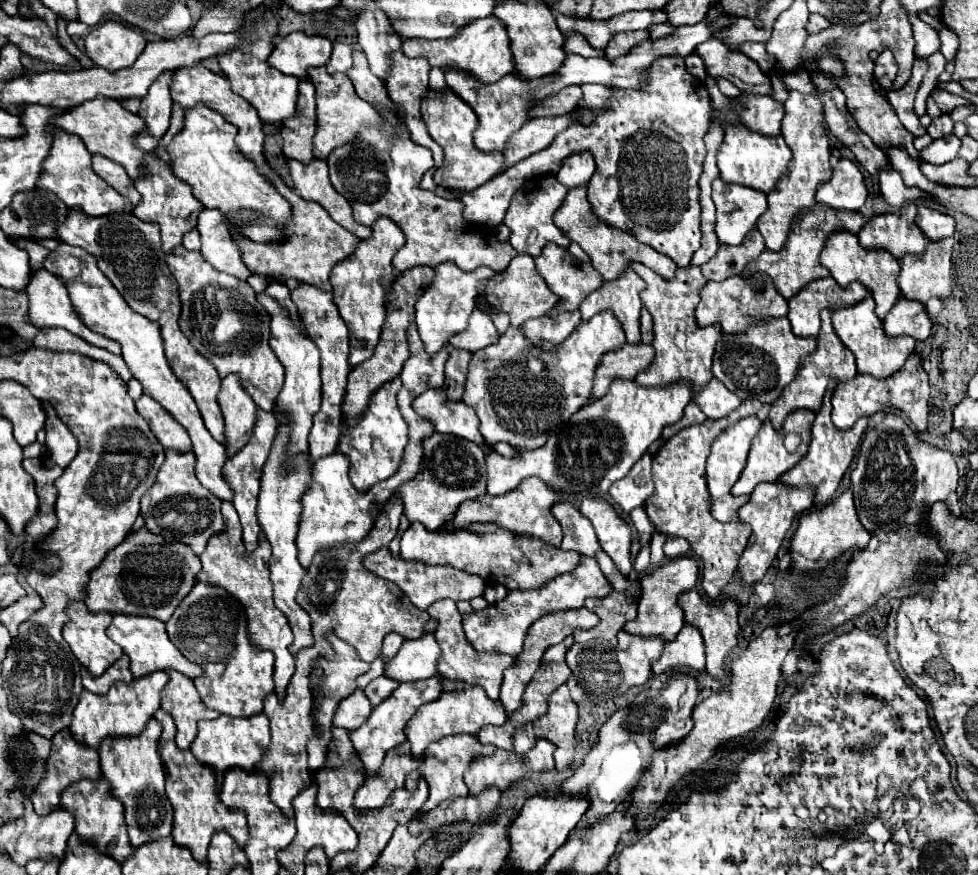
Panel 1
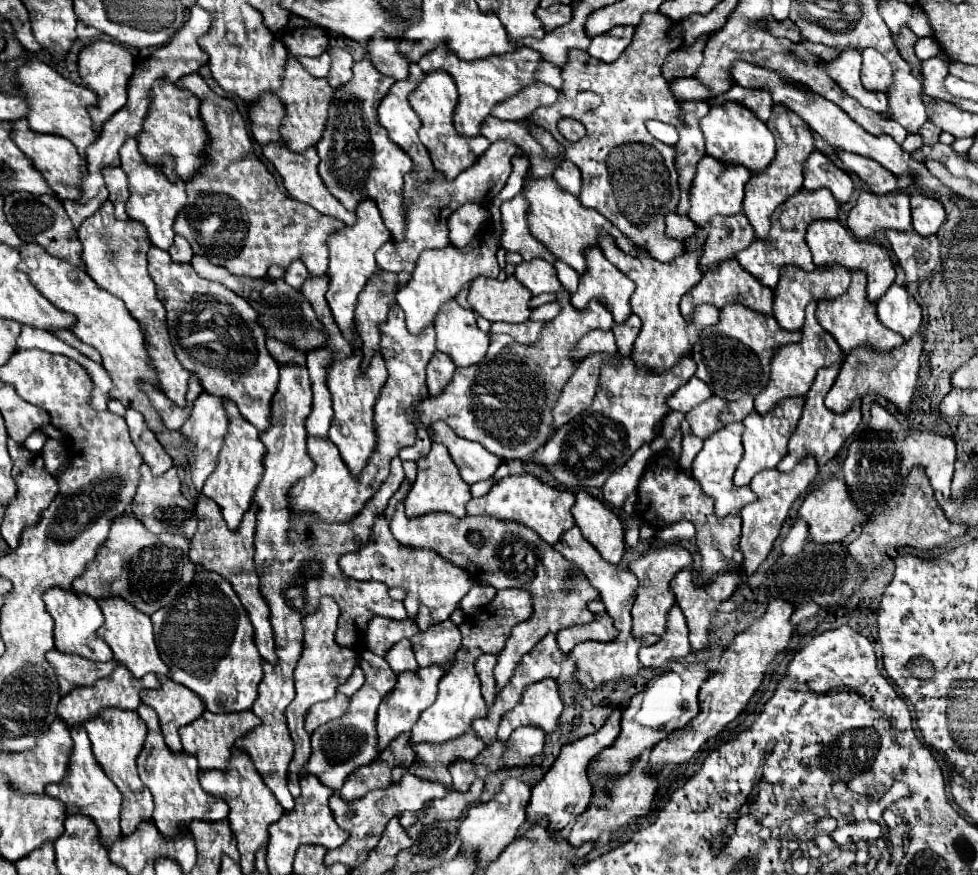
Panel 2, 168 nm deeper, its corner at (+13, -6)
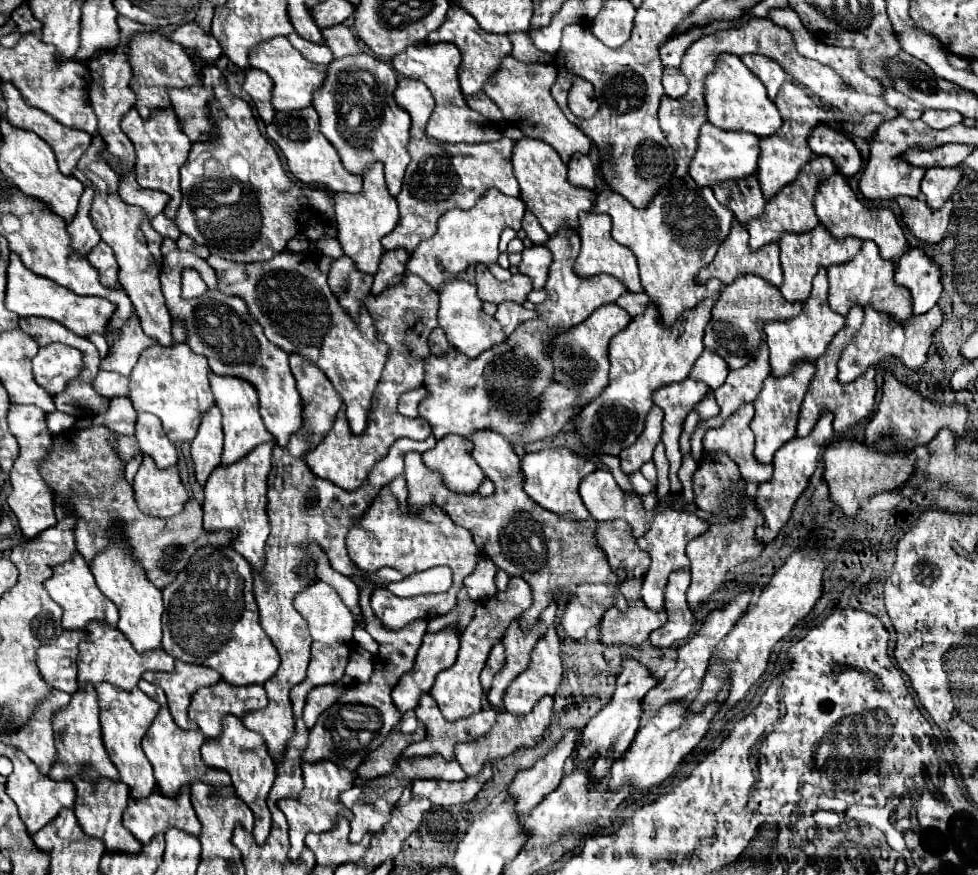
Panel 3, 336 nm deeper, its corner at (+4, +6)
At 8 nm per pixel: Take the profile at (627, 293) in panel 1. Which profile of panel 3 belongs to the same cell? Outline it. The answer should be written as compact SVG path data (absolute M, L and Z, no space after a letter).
M579 214L579 236L581 236L581 252L575 260L575 272L579 278L591 278L597 274L611 274L621 280L629 292L641 292L643 286L639 282L639 270L635 264L635 256L629 248L615 244L611 238L611 218L607 214Z

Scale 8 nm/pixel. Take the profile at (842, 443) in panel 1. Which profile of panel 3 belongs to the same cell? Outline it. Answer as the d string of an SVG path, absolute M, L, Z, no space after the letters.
M855 308L849 312L847 320L845 320L845 328L843 332L839 332L835 336L835 340L831 340L827 352L815 362L815 378L805 394L805 400L801 404L801 414L799 414L799 424L797 424L797 436L803 438L811 432L811 428L817 424L819 416L823 416L823 412L831 412L835 418L833 418L833 430L837 434L843 434L847 432L847 428L851 424L859 424L861 420L869 418L869 414L873 412L873 404L875 404L875 370L869 368L863 376L859 376L855 382L847 384L847 386L841 386L839 380L837 380L837 362L839 362L839 356L843 354L843 348L847 348L847 344L853 340L855 332L861 328L861 322L863 322L863 308Z

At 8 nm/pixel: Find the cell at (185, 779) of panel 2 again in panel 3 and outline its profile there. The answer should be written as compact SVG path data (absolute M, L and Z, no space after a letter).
M139 680L137 684L149 698L153 698L155 702L161 704L161 710L157 714L157 718L153 720L151 728L147 730L145 738L143 738L143 752L147 756L147 760L151 762L153 766L153 772L155 772L155 782L157 786L161 788L161 792L169 798L175 798L179 794L179 788L185 786L185 784L191 784L193 780L199 780L203 784L209 784L209 786L231 786L231 778L227 776L227 772L223 770L215 770L215 768L209 768L203 764L201 760L201 746L205 742L205 736L199 732L199 730L191 730L191 732L183 732L171 718L169 714L169 708L167 708L167 700L165 700L165 692L155 686L155 684L149 684L145 680Z

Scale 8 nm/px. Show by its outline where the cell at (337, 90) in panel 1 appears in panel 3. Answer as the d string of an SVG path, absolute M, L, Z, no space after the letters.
M277 36L269 42L259 44L251 56L251 68L263 70L271 76L275 88L273 88L273 106L279 112L291 112L291 110L303 110L313 106L313 94L323 86L323 80L327 76L327 68L311 64L309 60L305 60L285 36Z

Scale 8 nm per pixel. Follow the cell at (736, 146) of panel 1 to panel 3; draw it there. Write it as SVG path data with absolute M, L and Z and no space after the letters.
M723 54L715 66L715 70L705 78L705 102L707 102L707 116L709 122L717 128L723 130L743 130L743 132L753 132L757 138L767 138L779 132L783 120L779 116L777 106L767 98L767 90L761 84L757 76L751 76L751 70L741 62L739 56L733 54Z

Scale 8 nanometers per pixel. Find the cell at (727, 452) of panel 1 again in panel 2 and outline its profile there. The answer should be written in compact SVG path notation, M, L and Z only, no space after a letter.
M742 422L728 424L726 428L714 432L714 434L704 442L704 448L698 452L698 456L694 458L694 464L692 464L692 476L700 482L702 490L704 490L708 496L712 496L712 498L716 500L716 514L718 514L718 516L738 514L740 508L744 508L746 504L750 504L750 502L756 500L756 494L750 490L750 486L736 488L734 482L732 482L734 470L736 470L736 466L740 464L742 454L744 454L742 440L740 440L742 432L744 432Z

